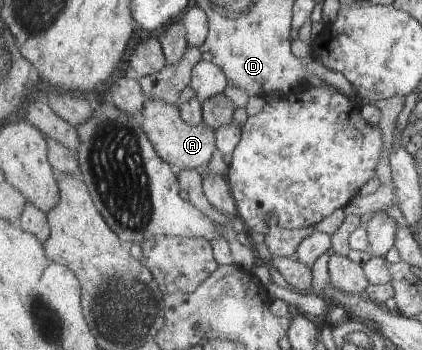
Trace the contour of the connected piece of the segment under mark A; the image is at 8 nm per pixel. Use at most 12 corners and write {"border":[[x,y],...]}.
{"border":[[146,101],[142,120],[157,155],[177,172],[200,170],[216,131],[185,121],[177,104]]}

